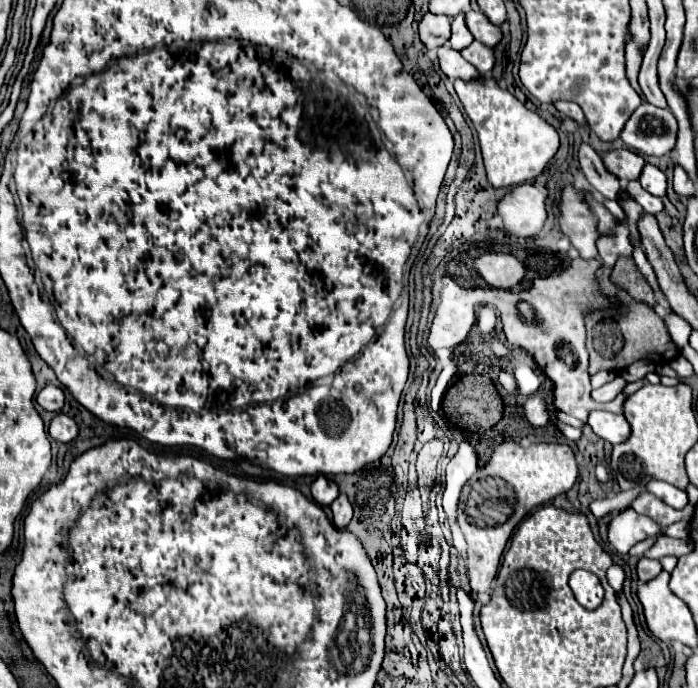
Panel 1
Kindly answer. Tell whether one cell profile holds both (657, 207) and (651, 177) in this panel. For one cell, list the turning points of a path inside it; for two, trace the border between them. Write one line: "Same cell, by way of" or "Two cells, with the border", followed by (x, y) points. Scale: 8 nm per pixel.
Two cells, with the border (638, 180), (638, 182), (643, 186), (643, 189), (646, 189), (647, 191), (649, 191), (649, 193), (652, 193), (653, 195), (662, 198)

